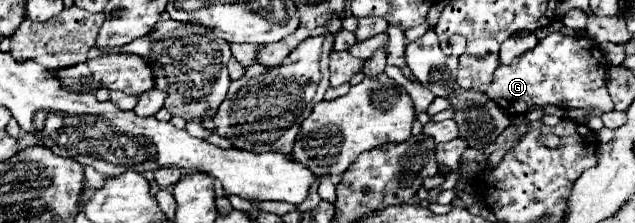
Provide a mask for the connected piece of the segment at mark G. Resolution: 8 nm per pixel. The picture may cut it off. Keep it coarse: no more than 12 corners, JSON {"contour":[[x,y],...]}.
{"contour":[[555,32],[499,64],[487,96],[613,110],[595,40]]}

